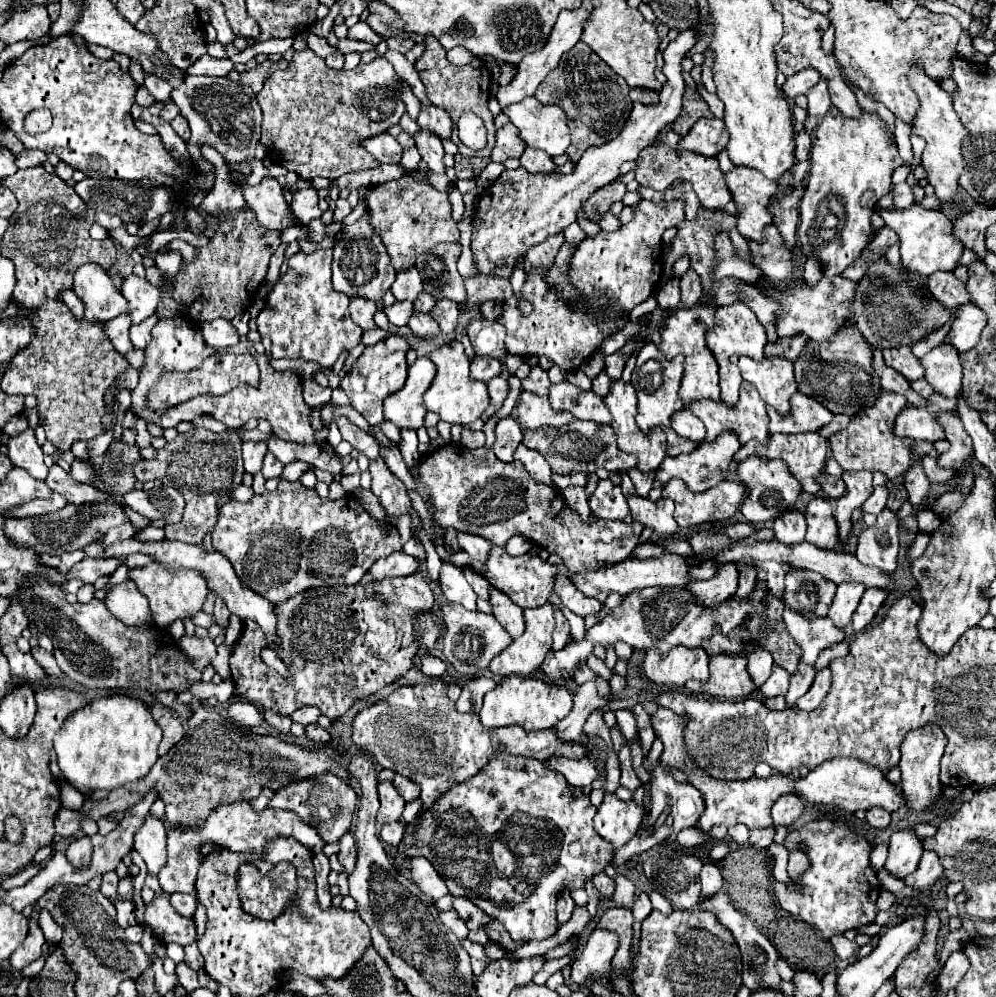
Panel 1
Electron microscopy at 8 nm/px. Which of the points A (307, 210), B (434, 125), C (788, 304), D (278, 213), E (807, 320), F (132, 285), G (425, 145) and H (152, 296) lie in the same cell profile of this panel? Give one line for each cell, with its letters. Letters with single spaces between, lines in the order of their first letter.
A
B
C E
D
F H
G

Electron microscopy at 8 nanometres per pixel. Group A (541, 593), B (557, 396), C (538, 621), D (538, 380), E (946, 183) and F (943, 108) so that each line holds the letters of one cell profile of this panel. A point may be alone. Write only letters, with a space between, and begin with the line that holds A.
A
B
C
D
E F

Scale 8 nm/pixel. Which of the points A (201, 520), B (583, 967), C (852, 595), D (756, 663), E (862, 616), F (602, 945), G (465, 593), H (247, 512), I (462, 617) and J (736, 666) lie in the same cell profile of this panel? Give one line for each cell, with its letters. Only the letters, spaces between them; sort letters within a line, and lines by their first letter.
A
B F
C
D
E
G
H
I
J

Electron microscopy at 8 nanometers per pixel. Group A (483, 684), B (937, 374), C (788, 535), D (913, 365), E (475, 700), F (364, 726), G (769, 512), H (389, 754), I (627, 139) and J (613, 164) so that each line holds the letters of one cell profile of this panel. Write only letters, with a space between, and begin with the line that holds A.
A E
B
C
D
F H
G
I J

